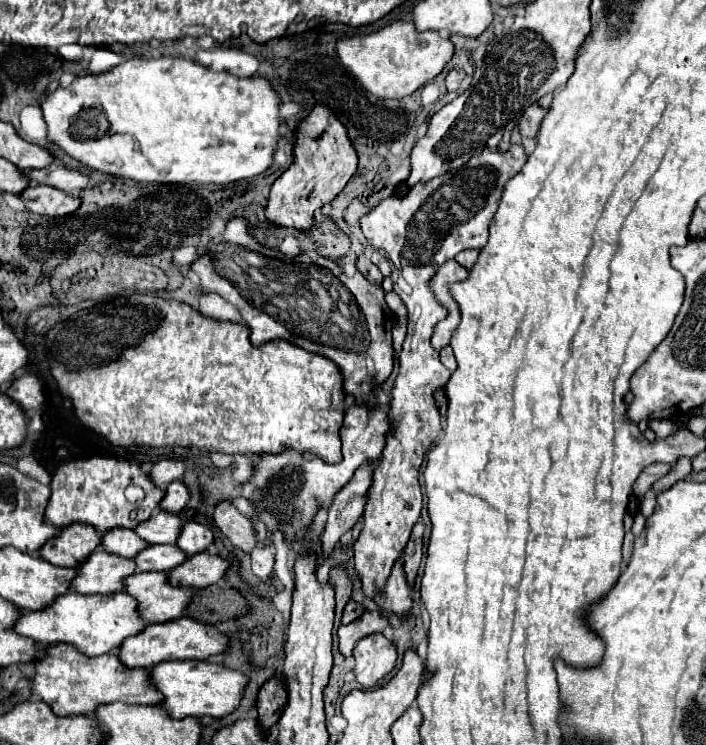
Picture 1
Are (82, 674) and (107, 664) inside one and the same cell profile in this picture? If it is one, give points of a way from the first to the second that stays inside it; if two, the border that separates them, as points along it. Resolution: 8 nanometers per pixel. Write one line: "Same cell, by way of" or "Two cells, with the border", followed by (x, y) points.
Same cell, by way of (103, 674)

